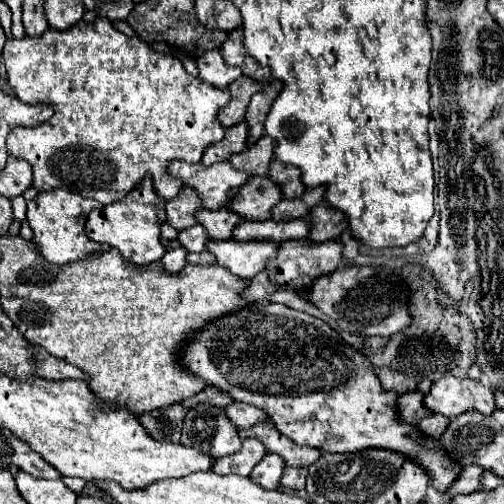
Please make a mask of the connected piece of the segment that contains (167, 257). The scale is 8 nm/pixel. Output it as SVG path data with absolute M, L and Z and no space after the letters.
M165 241L165 255L161 259L165 271L181 271L185 267L183 263L183 255L187 255L187 251L177 243L177 241Z

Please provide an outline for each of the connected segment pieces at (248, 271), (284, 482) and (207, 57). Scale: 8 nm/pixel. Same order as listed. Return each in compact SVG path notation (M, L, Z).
M229 239L229 241L209 241L207 243L207 251L217 259L217 265L227 267L239 279L251 279L259 271L263 271L265 261L275 255L275 249L277 245L271 241L233 241Z
M285 467L279 487L289 489L289 491L303 491L305 489L305 479L307 479L307 467L301 467L301 469Z
M207 51L203 57L199 57L197 69L199 69L199 77L205 83L211 83L219 89L225 89L231 81L235 81L241 75L239 67L227 67L225 65L219 51Z

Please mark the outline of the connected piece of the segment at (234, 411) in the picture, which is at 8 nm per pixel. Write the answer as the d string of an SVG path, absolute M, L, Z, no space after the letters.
M233 401L231 405L227 405L225 415L235 423L237 429L247 429L247 427L255 425L257 421L267 421L267 413L263 413L261 409L257 409L253 405L239 403L239 401Z

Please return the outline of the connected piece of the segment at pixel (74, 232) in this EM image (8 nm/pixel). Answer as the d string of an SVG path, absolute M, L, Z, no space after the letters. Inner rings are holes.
M53 189L53 191L43 191L35 199L27 201L27 223L33 231L33 239L37 245L37 251L43 255L47 261L63 265L71 261L85 259L87 255L95 251L105 251L107 247L101 243L95 243L87 239L85 235L85 221L89 211L103 207L95 199L85 199L77 193L65 191L65 189Z

